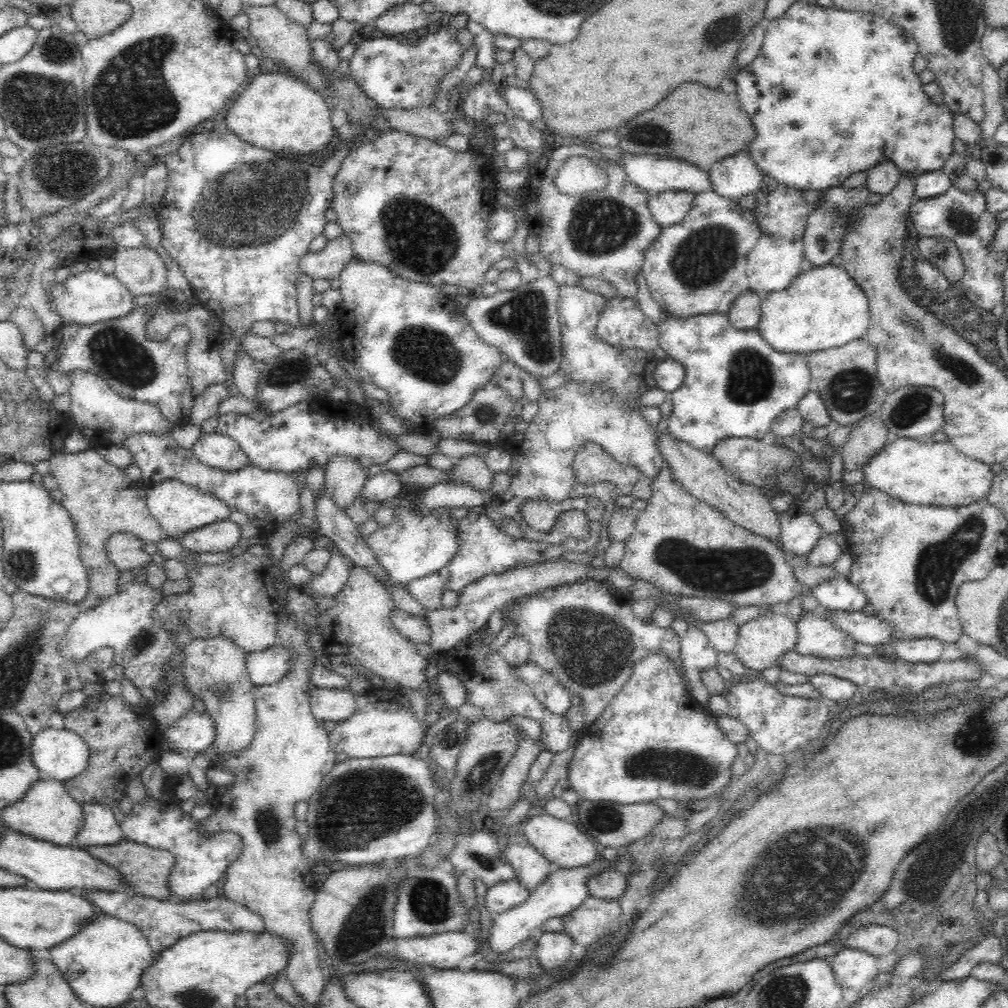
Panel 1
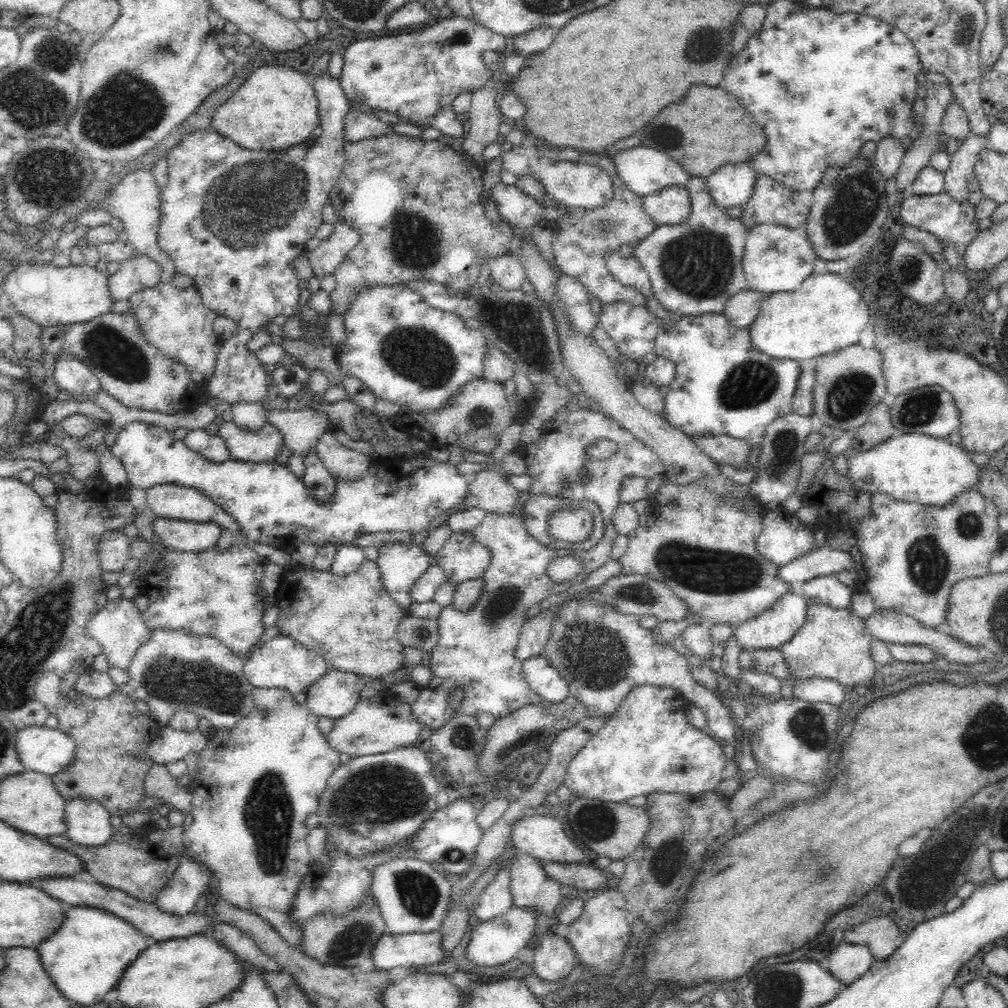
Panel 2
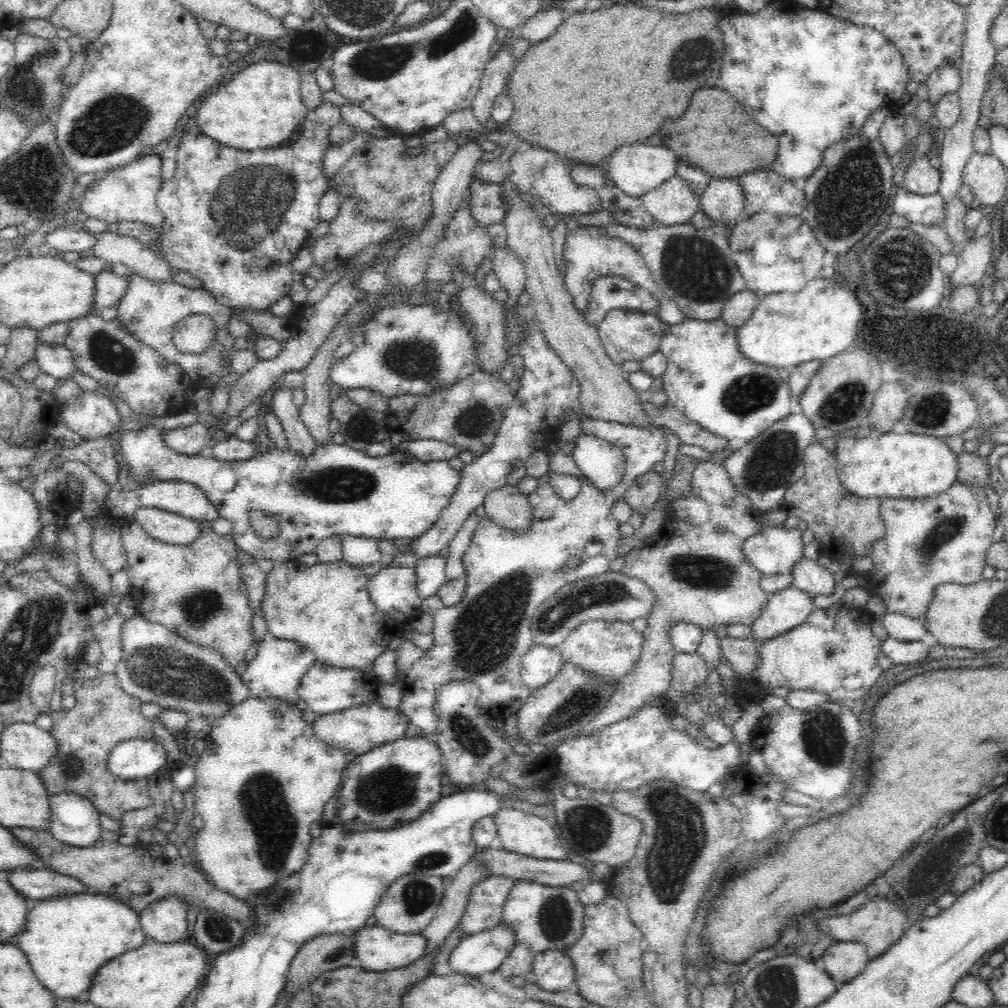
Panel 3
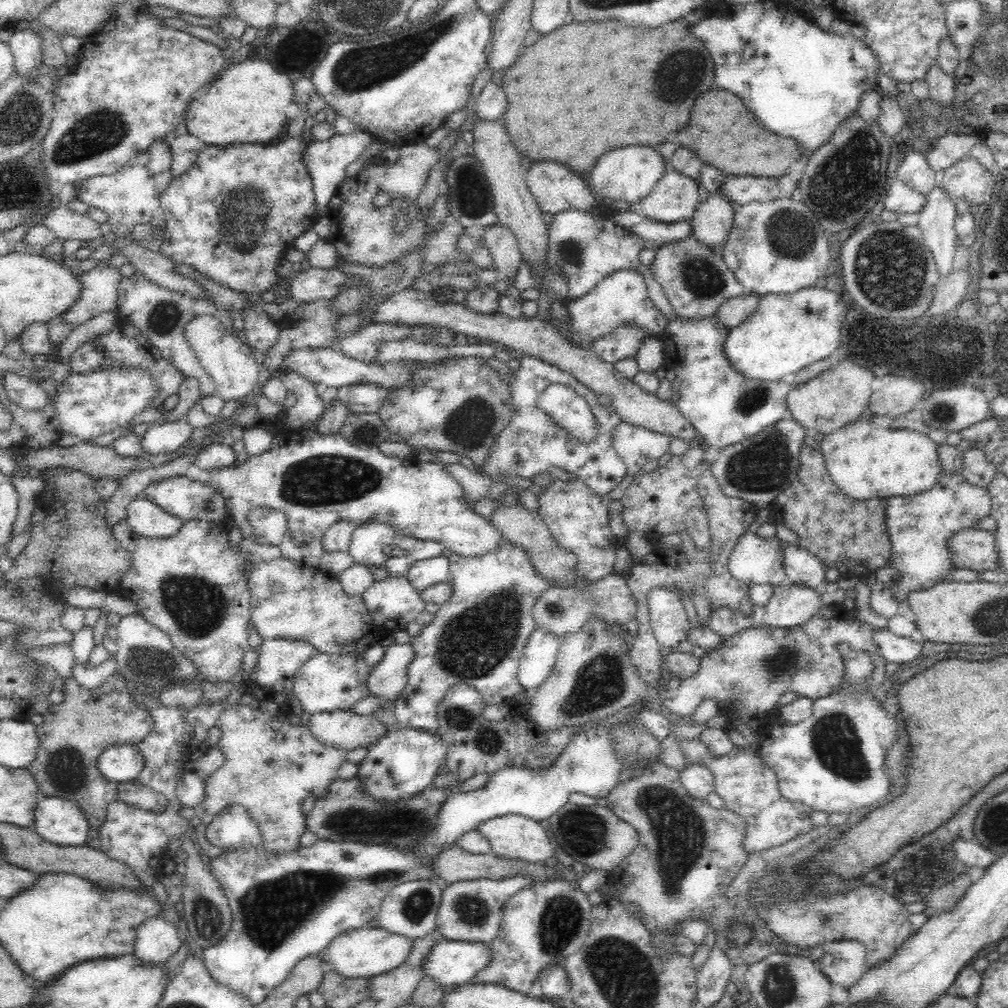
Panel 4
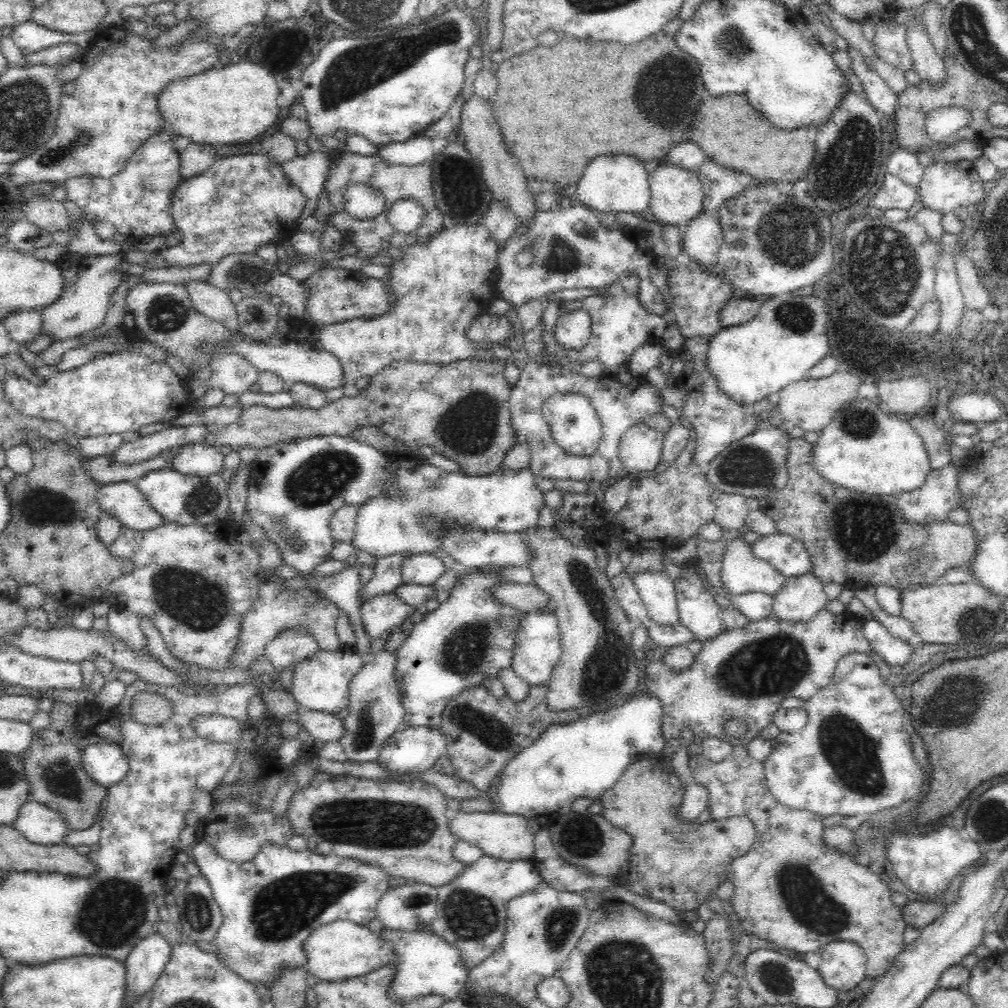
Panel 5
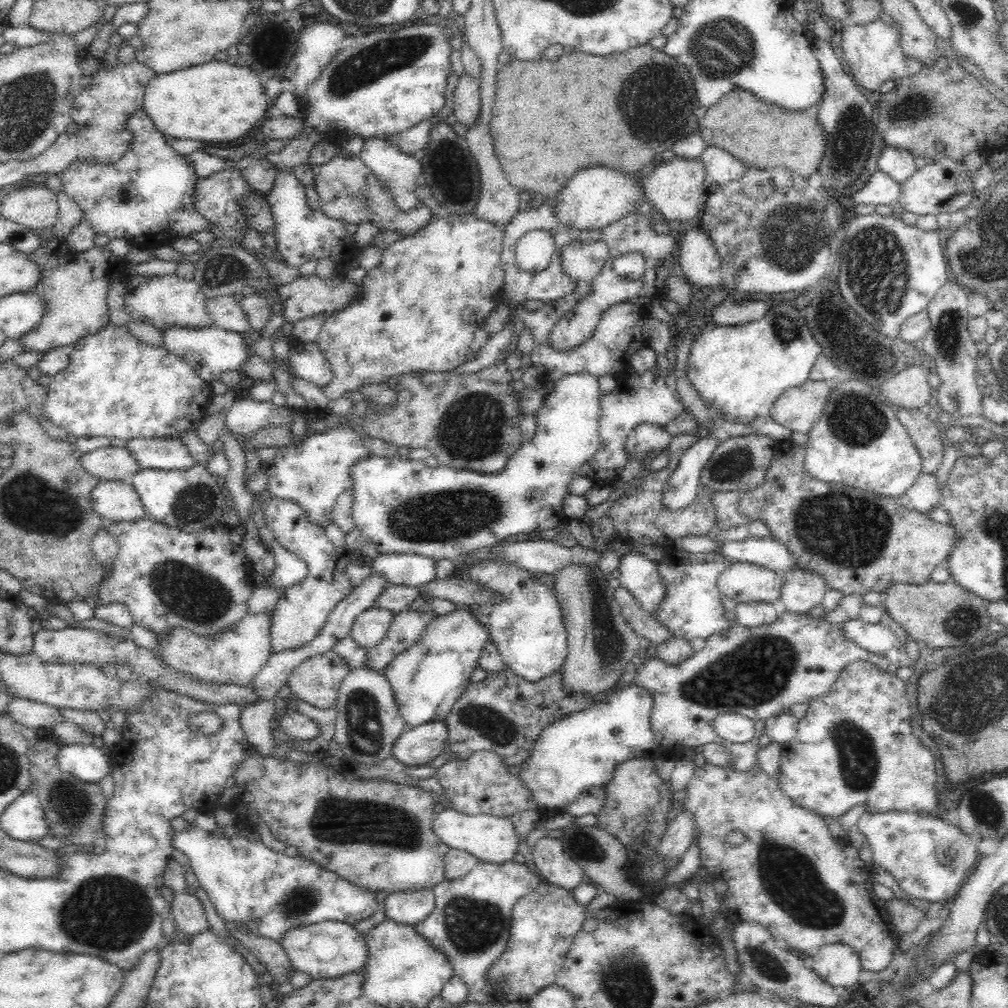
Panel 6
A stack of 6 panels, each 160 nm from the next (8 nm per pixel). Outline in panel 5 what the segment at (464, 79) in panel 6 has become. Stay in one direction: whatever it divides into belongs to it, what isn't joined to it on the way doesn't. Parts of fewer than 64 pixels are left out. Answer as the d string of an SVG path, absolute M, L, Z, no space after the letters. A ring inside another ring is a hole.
M473 94L463 104L459 125L460 131L464 133L466 148L472 156L481 162L484 181L494 199L507 206L516 215L519 222L530 224L530 218L534 218L536 212L534 196L527 188L527 178L522 172L518 160L514 155L508 153L506 143L502 141L502 132L494 120L490 100L482 99Z

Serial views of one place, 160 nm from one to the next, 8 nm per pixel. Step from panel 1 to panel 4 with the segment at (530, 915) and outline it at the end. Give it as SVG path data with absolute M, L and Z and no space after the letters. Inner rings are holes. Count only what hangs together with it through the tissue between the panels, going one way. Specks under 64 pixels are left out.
M444 939L436 942L422 960L422 973L442 988L454 988L470 982L488 960L488 945Z

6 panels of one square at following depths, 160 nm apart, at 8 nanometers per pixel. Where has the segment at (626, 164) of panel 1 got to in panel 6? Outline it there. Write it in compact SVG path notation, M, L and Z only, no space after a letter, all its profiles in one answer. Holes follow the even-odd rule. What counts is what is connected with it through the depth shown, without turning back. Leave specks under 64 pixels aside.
M602 166L578 170L578 174L570 178L566 186L554 196L556 198L554 217L562 225L580 231L595 231L604 228L624 218L627 214L634 213L634 210L638 208L638 203L645 198L643 188L637 186L639 177L637 173L622 173L602 168Z

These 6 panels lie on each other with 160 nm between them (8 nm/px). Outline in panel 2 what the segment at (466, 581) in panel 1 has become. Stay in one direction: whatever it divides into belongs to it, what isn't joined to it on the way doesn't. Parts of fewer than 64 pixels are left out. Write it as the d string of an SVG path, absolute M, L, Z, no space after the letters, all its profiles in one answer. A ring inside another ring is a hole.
M470 531L456 532L452 534L444 547L435 555L434 560L445 571L445 579L452 584L460 584L460 582L481 578L490 565L491 554L478 542L474 541L474 536Z

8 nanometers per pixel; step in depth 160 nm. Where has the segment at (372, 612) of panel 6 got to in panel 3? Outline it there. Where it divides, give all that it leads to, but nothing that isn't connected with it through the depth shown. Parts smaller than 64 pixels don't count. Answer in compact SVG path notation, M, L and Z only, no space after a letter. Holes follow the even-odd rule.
M390 565L370 577L367 582L370 601L378 611L402 613L413 620L421 613L422 597L418 595L415 568Z

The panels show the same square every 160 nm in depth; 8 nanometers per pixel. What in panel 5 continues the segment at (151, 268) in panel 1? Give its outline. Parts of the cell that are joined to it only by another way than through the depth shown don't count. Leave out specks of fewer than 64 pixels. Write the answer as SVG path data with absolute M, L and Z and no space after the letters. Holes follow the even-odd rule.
M69 252L61 256L56 263L62 271L64 290L56 298L56 302L50 302L48 306L41 308L40 330L41 333L50 335L52 341L63 341L102 326L110 308L112 294L128 276L127 270L131 264L128 263L124 252L98 256L81 256Z

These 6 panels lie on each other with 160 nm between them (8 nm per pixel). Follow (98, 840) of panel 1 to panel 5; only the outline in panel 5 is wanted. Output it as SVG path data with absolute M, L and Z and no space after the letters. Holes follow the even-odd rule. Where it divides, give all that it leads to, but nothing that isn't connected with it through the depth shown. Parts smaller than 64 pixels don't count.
M31 798L22 804L12 826L28 842L39 845L62 844L69 831L66 821L56 811Z

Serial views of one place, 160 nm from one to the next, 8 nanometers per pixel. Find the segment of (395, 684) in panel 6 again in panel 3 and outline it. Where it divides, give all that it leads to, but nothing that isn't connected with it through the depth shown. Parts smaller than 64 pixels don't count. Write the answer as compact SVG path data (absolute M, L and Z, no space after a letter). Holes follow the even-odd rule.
M581 416L580 426L582 434L602 437L621 448L626 461L623 479L611 491L598 491L580 469L574 464L572 452L574 440L558 445L555 451L547 452L549 460L549 473L538 478L536 489L527 494L527 501L532 506L533 521L528 530L512 531L495 526L486 518L481 519L480 525L474 531L470 540L470 547L462 556L464 573L466 574L466 589L461 602L438 610L433 613L433 645L425 651L422 658L418 659L400 682L402 700L396 711L406 717L408 724L418 726L424 737L433 737L437 727L437 714L434 710L436 692L446 683L454 681L468 681L479 685L481 690L477 698L479 711L488 718L501 720L509 714L514 714L530 698L531 689L521 680L521 660L526 651L534 644L531 622L538 607L550 596L569 582L584 578L595 578L597 575L609 572L609 565L618 556L619 541L622 540L619 523L612 516L614 502L623 500L627 490L636 482L636 479L651 470L656 462L664 460L667 447L667 438L664 429L649 424L636 426L635 424L622 424L616 421L596 420ZM552 474L576 476L580 479L581 489L578 496L572 500L564 500L556 494L550 484ZM570 558L579 559L579 564L574 569L568 569L566 562Z

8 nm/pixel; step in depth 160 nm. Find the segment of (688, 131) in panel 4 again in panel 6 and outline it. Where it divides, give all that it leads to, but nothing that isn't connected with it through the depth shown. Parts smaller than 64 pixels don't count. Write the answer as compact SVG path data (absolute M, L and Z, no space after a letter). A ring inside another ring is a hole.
M743 89L726 94L726 98L712 106L700 120L700 134L704 142L724 148L734 158L742 160L746 167L784 166L796 174L808 177L814 172L818 173L818 166L825 157L825 133L817 116L811 117L808 110L792 112L770 106Z

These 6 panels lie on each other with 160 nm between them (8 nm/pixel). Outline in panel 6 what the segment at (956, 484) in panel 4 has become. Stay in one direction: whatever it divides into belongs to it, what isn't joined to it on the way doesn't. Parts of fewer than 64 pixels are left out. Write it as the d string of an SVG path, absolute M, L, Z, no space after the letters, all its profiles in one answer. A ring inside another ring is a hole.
M921 472L916 482L904 494L897 497L897 501L906 508L924 515L928 510L939 506L940 496L942 491L936 476Z

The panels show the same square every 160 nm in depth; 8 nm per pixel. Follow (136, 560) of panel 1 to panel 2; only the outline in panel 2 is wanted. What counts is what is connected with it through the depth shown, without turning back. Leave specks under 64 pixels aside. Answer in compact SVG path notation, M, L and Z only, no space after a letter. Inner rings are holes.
M121 530L106 532L97 547L100 569L104 573L122 571L123 566L132 561L130 544L131 540Z

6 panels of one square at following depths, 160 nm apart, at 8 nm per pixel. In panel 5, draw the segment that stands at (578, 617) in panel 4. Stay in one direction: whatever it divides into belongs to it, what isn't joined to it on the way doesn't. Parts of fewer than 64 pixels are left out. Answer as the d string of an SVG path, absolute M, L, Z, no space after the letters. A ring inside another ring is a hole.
M532 582L530 584L500 583L494 584L489 594L499 603L512 606L520 612L544 611L552 601L546 592L543 592Z

